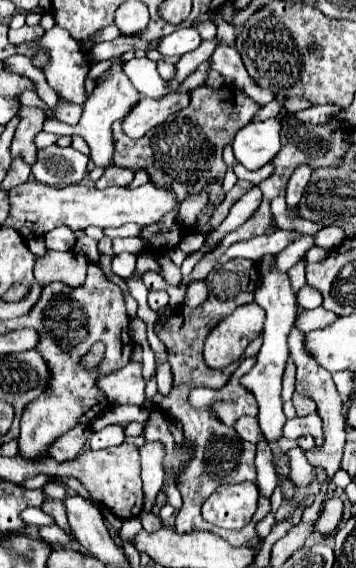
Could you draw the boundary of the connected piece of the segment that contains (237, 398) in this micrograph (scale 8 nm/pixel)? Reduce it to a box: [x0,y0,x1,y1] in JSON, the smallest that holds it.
[190,356,256,427]

